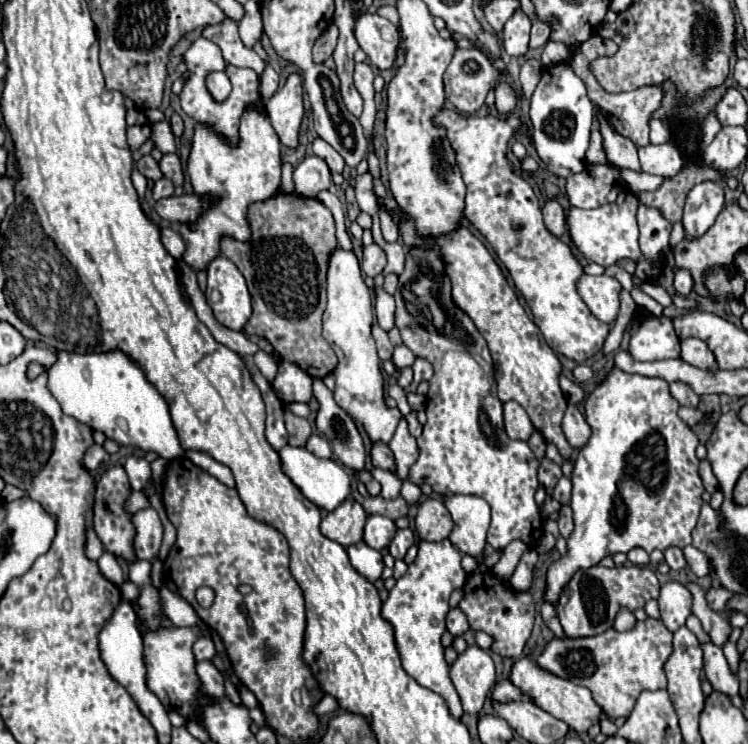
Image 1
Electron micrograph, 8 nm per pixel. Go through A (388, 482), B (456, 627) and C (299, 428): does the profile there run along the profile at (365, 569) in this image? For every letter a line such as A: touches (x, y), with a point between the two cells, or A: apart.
A: apart
B: apart
C: apart

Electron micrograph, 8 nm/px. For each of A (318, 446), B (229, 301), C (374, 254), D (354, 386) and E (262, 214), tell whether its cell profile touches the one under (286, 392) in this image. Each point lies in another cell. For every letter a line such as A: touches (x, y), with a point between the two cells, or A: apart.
A: apart
B: apart
C: apart
D: apart
E: touches (299, 367)

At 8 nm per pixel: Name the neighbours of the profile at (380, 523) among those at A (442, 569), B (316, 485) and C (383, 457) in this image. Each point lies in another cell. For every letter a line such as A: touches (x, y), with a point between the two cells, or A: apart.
A: apart
B: apart
C: apart

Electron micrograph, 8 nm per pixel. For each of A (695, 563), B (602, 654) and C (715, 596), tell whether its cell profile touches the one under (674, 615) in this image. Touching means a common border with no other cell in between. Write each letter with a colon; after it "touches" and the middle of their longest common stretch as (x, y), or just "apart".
A: apart
B: touches (665, 626)
C: apart

